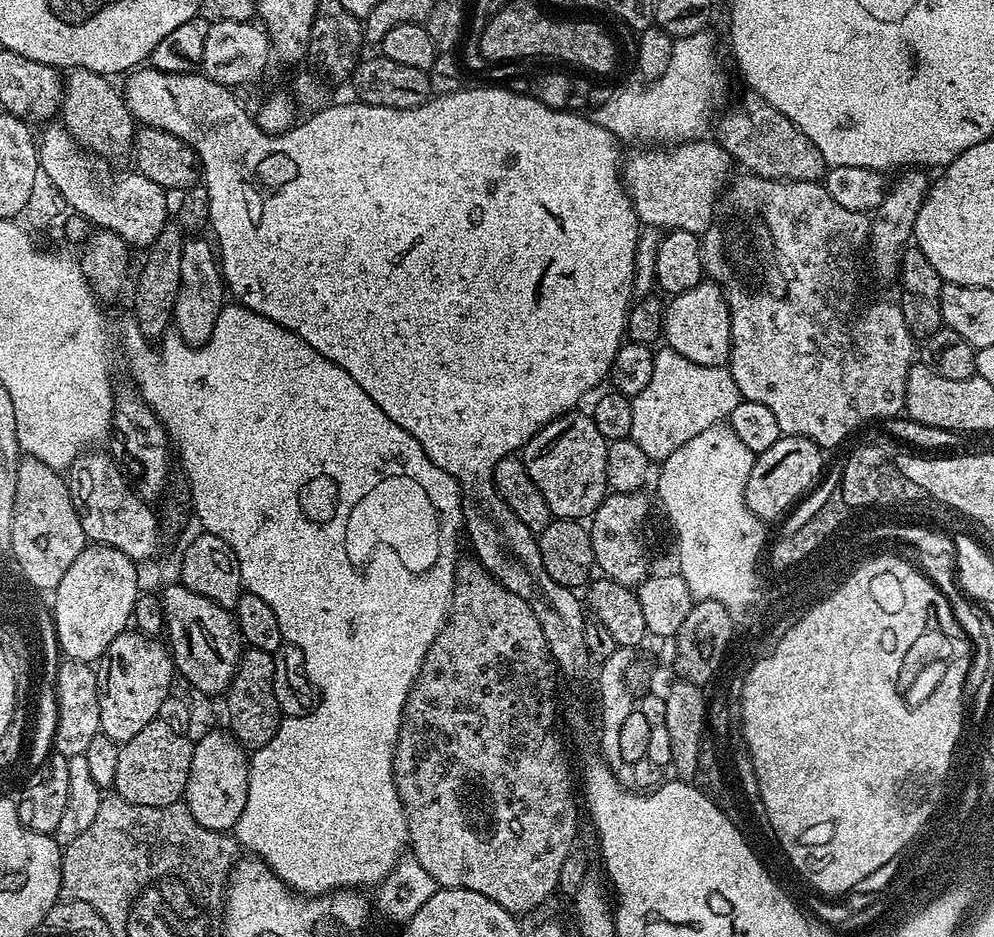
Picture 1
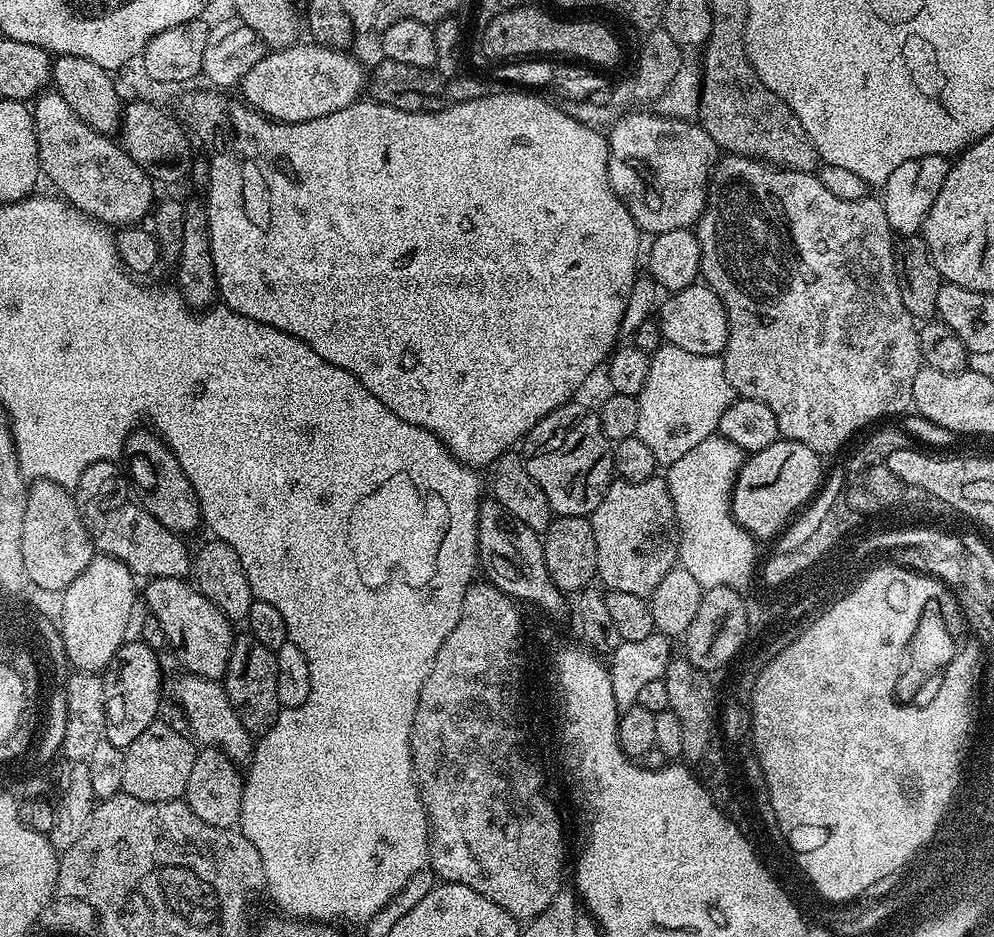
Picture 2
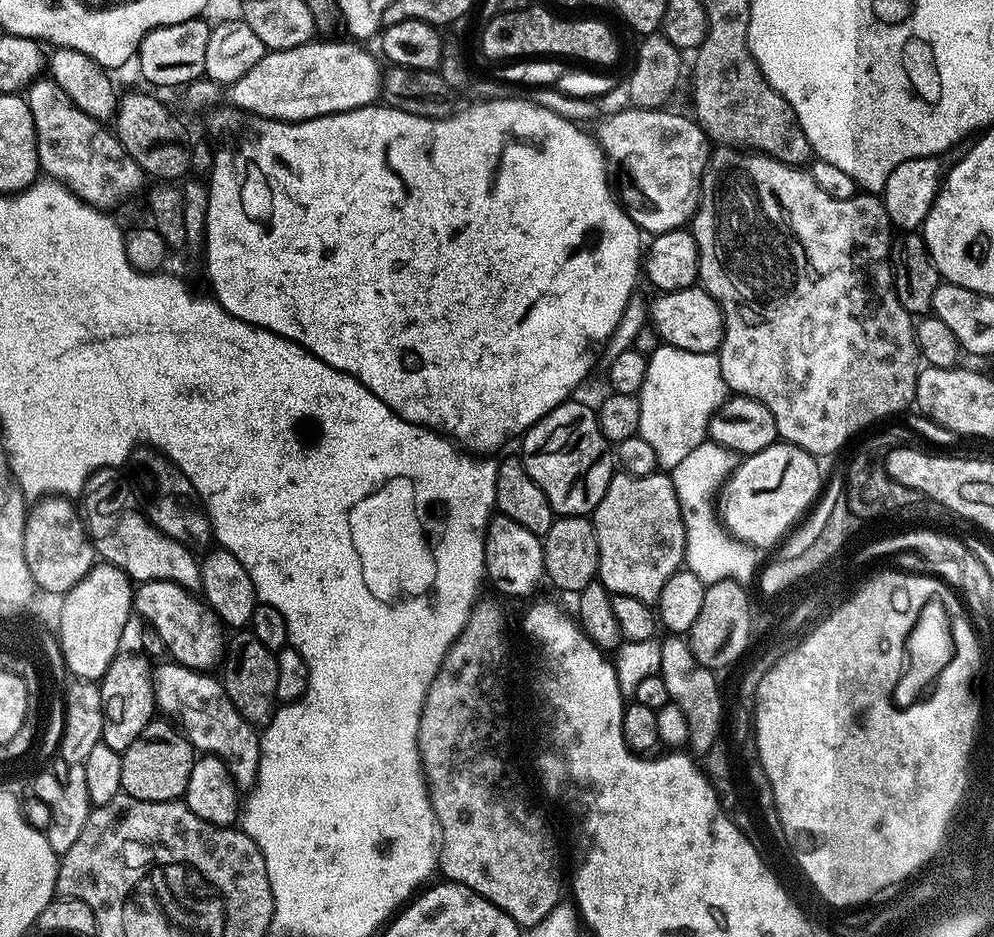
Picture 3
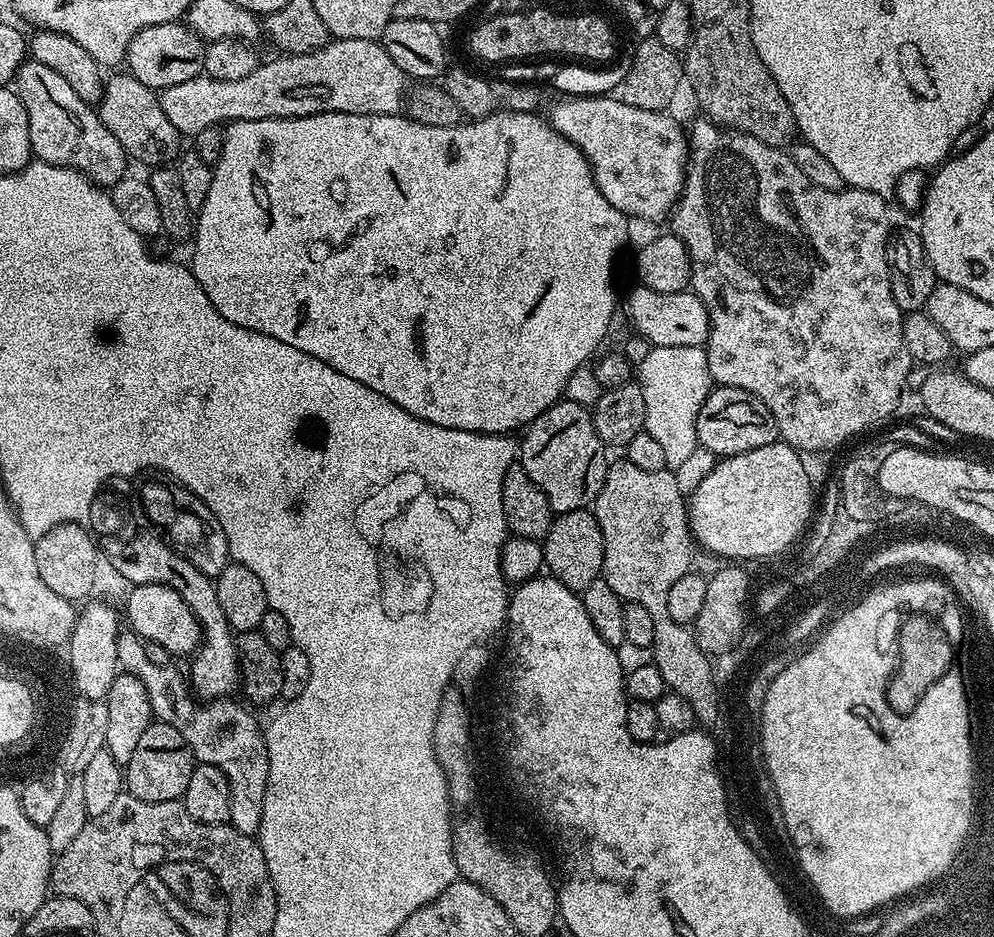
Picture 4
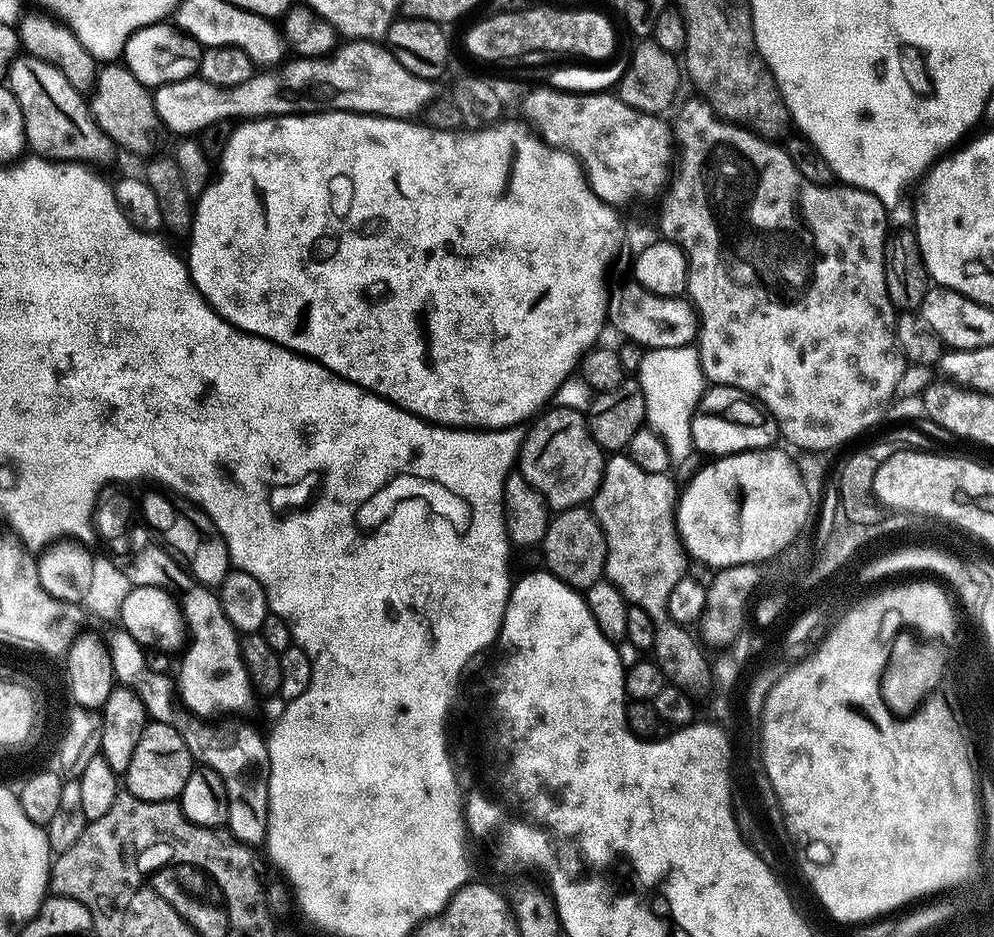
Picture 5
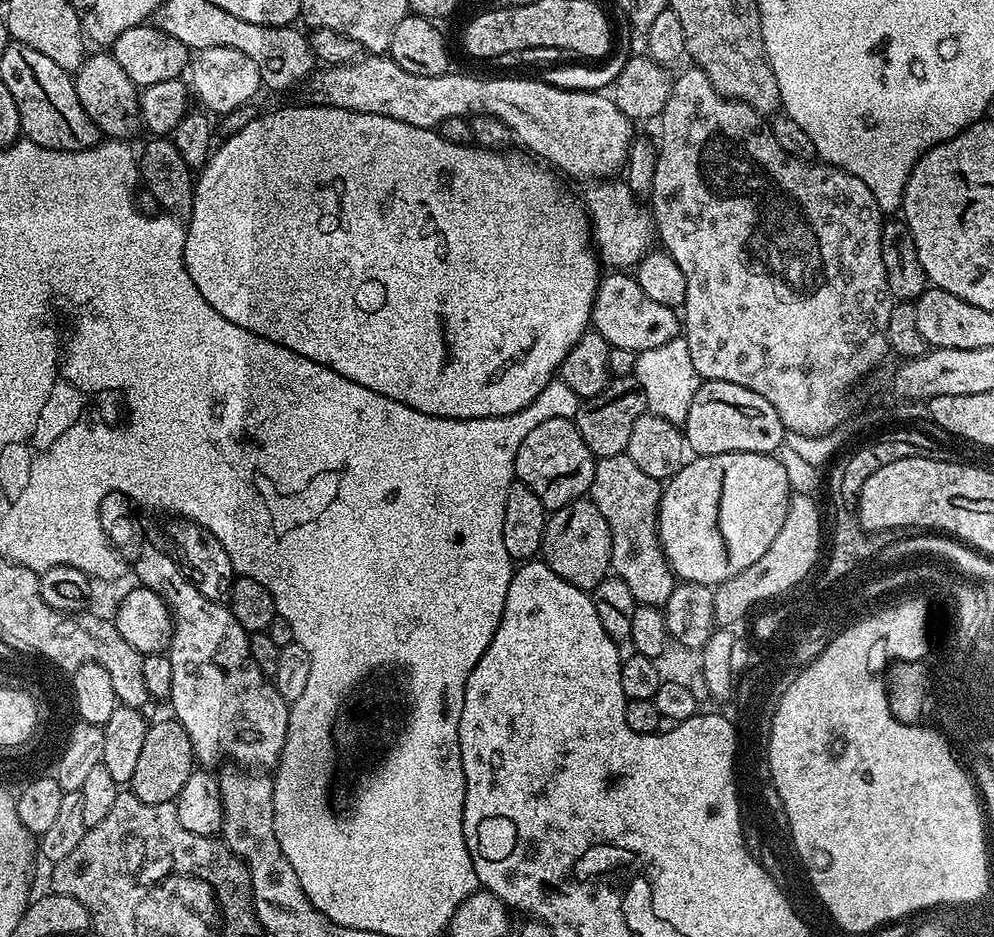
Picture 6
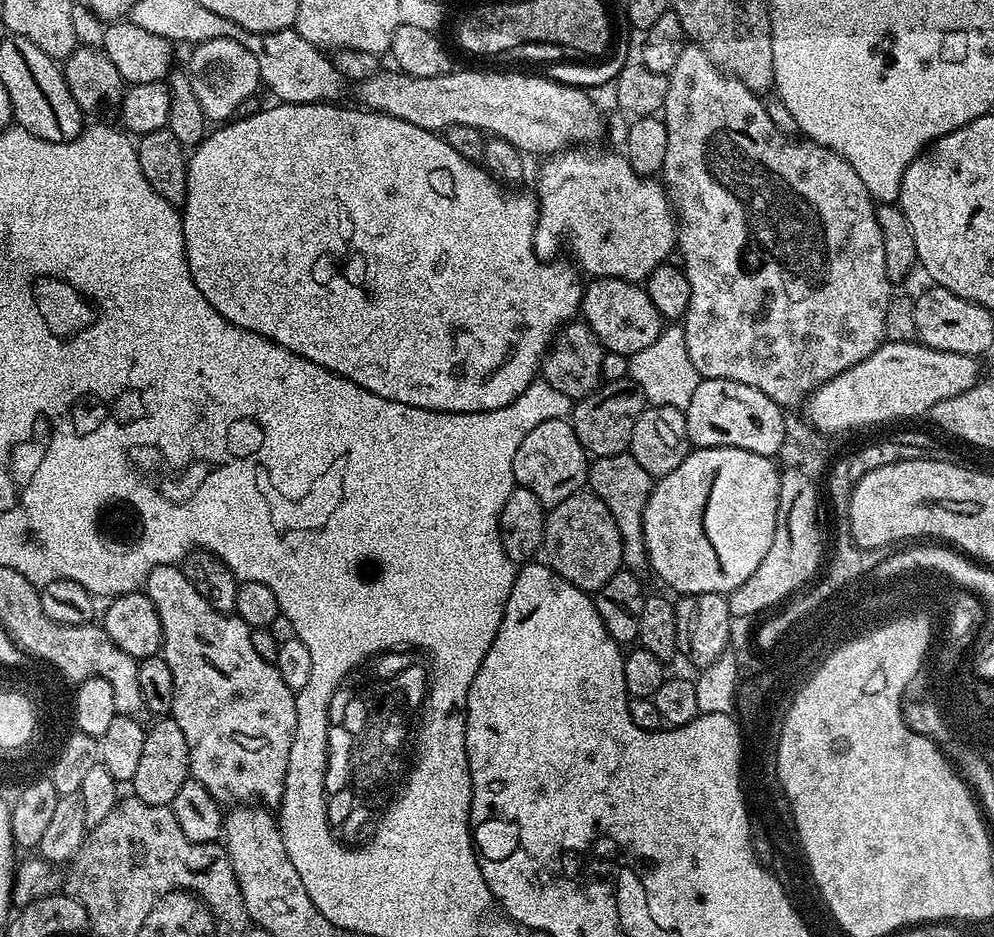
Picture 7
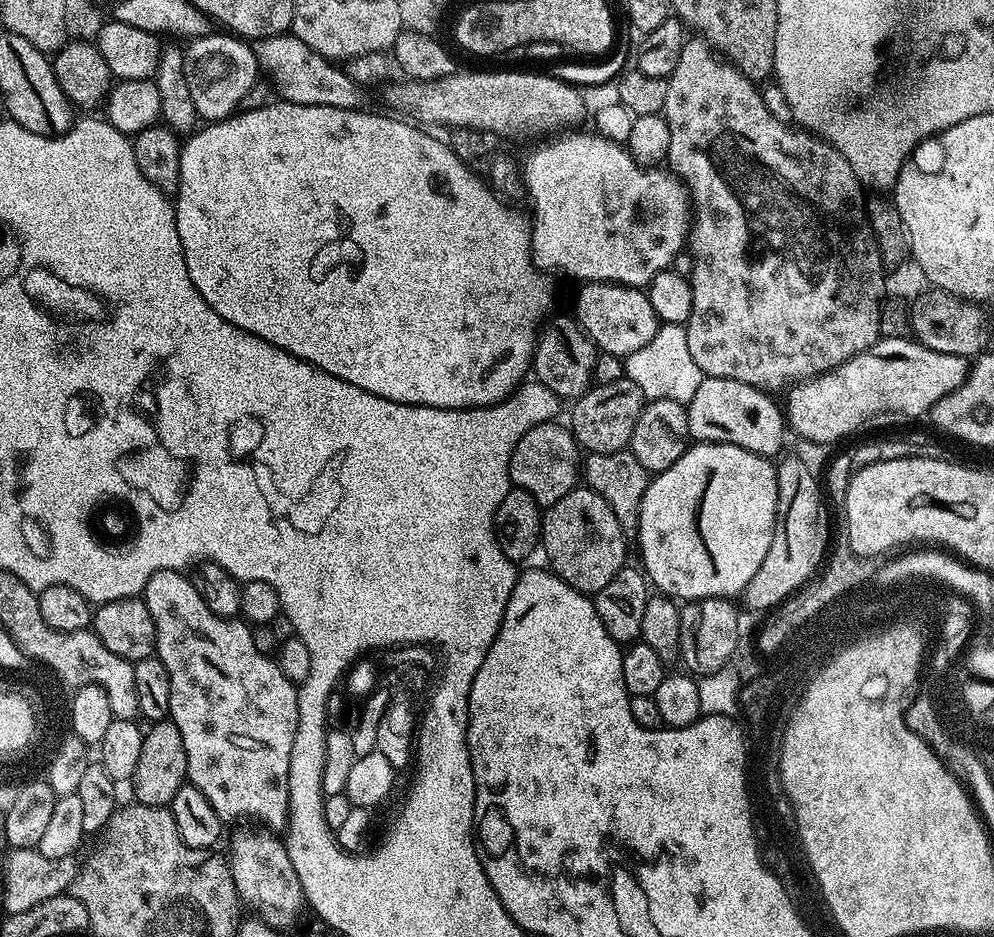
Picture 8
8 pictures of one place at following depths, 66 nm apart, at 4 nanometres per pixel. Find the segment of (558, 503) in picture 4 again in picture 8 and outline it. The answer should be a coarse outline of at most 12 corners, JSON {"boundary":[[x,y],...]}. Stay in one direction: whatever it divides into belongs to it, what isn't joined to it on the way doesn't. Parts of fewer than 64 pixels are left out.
{"boundary":[[539,424],[514,446],[508,476],[541,506],[577,487],[576,440]]}

